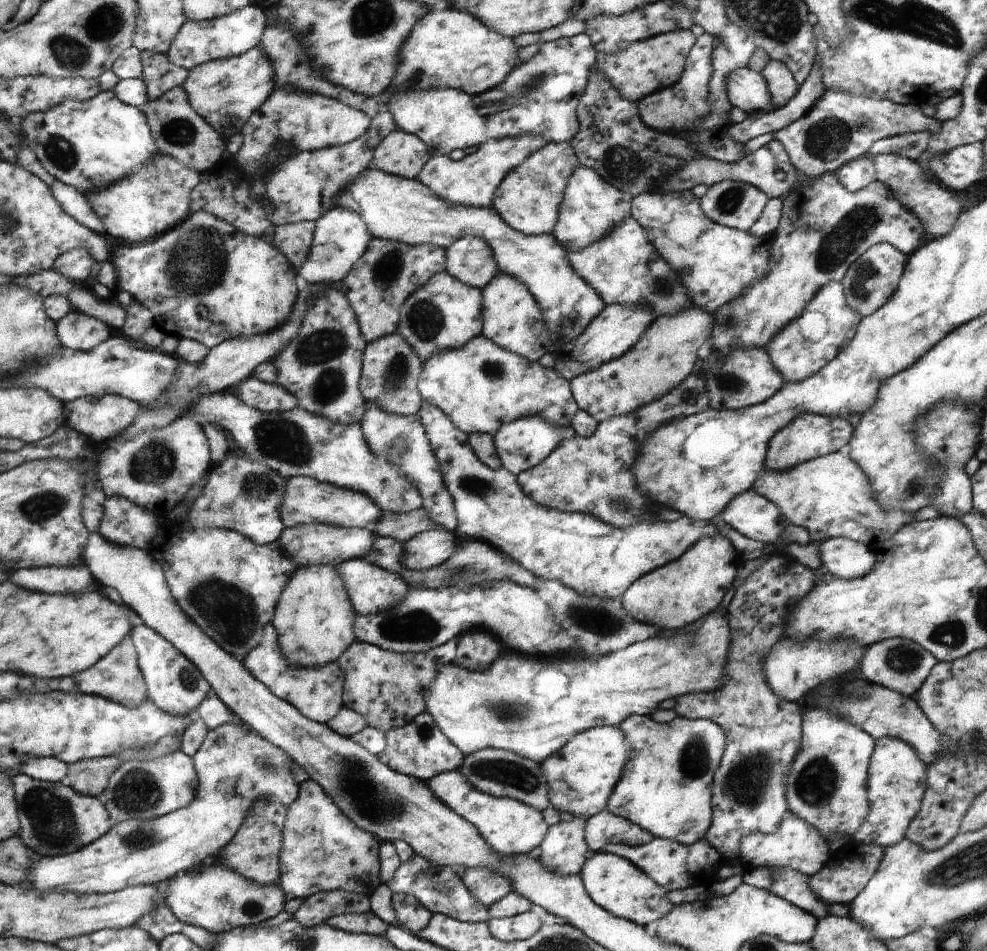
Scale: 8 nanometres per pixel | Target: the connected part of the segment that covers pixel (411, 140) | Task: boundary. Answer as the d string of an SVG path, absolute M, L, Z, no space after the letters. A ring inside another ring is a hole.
M399 128L375 148L373 167L414 180L431 157L430 147L420 137Z

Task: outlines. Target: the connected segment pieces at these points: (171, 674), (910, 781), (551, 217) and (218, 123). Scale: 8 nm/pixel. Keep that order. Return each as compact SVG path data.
M143 623L134 628L131 634L139 652L140 668L148 684L149 699L162 710L178 716L198 717L198 708L212 694L213 687L208 678L203 675L200 667L192 662L171 640L162 636L152 626Z
M890 737L876 739L868 769L870 812L852 840L881 847L899 843L905 838L910 822L920 810L926 788L927 764L908 742Z
M569 142L546 143L500 183L492 207L518 232L534 236L553 234L568 179L579 166L579 158Z
M259 45L242 56L231 56L201 64L191 70L185 88L191 97L194 108L225 138L242 132L244 122L252 112L270 98L275 90L275 72L268 58L264 58Z

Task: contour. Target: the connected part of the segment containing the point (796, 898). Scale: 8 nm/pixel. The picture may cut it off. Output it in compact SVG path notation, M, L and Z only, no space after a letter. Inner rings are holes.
M776 868L774 871L774 884L768 890L774 896L781 896L784 900L795 904L798 908L804 909L806 912L812 913L817 918L826 918L828 916L828 905L824 900L820 900L816 896L816 892L812 892L812 888L808 886L810 877L794 870L794 868Z

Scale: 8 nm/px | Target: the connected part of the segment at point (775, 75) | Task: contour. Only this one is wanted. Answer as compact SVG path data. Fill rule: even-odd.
M771 60L762 70L764 80L767 80L768 92L771 92L772 108L767 112L784 108L788 100L798 92L798 83L794 82L794 74L783 62Z

